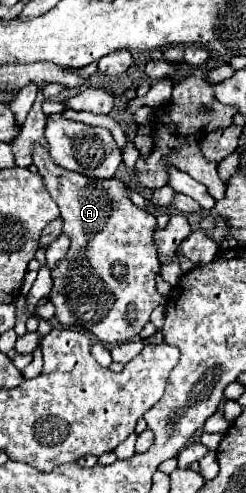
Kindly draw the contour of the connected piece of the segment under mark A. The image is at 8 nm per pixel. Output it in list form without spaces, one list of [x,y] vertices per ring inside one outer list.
[[[34,145],[32,157],[38,173],[44,177],[46,189],[60,207],[60,217],[64,219],[62,231],[72,241],[68,253],[52,271],[54,285],[48,299],[56,309],[54,317],[66,327],[82,327],[90,331],[106,345],[120,345],[130,341],[150,321],[150,313],[158,305],[166,303],[166,299],[162,299],[156,291],[156,275],[160,273],[160,261],[152,243],[156,217],[146,209],[136,207],[126,195],[128,187],[118,179],[90,179],[80,173],[68,171],[56,165],[40,145]]]

